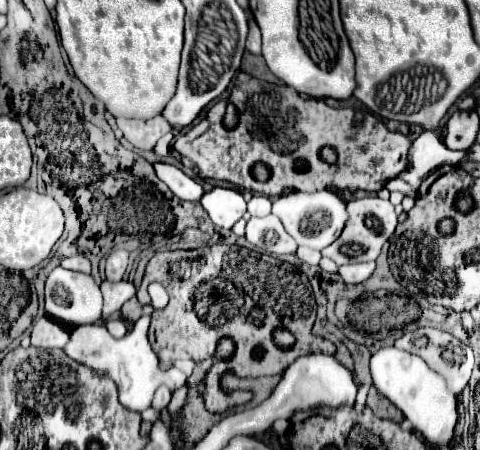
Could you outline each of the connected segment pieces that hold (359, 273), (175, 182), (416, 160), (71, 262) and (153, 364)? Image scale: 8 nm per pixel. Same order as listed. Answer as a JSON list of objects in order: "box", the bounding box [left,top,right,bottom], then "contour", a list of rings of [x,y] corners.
[{"box":[338,261,376,283],"contour":[[[372,261],[372,263],[354,263],[354,265],[344,265],[344,267],[340,267],[338,273],[340,273],[340,277],[342,277],[346,283],[362,283],[362,281],[366,281],[366,279],[372,275],[374,267],[376,267],[374,261]]]},{"box":[154,163,204,201],"contour":[[[154,163],[154,169],[156,169],[156,175],[170,187],[170,191],[176,197],[184,201],[198,201],[198,197],[202,197],[204,193],[202,185],[190,179],[182,169],[168,163]]]},{"box":[398,149,462,187],"contour":[[[410,149],[410,153],[408,153],[410,167],[404,173],[400,173],[398,177],[408,181],[410,185],[418,187],[438,167],[456,165],[460,157],[462,157],[460,153],[454,153],[448,149]]]},{"box":[62,255,90,273],"contour":[[[74,255],[74,257],[64,259],[64,261],[62,261],[62,267],[72,269],[72,271],[84,271],[84,273],[90,273],[90,261],[88,261],[84,255]]]},{"box":[64,315,187,411],"contour":[[[144,315],[134,323],[132,331],[126,333],[126,337],[122,339],[114,339],[106,327],[102,323],[94,323],[94,325],[80,325],[72,329],[72,339],[70,343],[64,347],[66,355],[76,359],[78,363],[88,365],[90,369],[98,371],[98,373],[106,373],[114,379],[114,383],[118,385],[120,391],[120,403],[130,409],[130,411],[144,411],[152,405],[152,397],[154,391],[160,385],[166,385],[170,389],[176,390],[186,385],[187,376],[182,371],[178,371],[176,367],[170,367],[166,371],[160,369],[158,365],[158,357],[150,347],[148,339],[148,329],[150,326],[151,315]]]}]

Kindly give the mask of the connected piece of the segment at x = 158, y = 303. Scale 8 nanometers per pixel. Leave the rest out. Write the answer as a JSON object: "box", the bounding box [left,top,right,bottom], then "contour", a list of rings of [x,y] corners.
{"box":[148,283,168,310],"contour":[[[151,283],[148,287],[148,293],[151,296],[154,310],[163,309],[168,304],[168,293],[160,283]]]}

